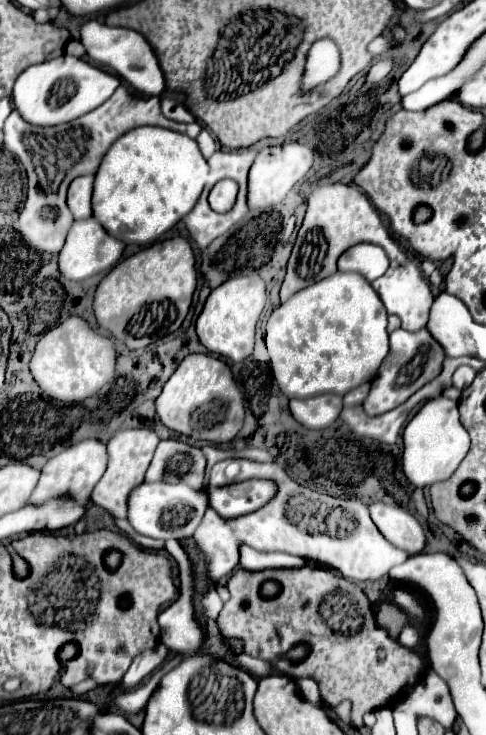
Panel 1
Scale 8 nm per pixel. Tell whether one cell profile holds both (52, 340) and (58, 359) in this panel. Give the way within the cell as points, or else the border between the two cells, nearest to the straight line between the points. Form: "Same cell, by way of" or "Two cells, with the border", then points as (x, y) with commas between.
Same cell, by way of (57, 350)

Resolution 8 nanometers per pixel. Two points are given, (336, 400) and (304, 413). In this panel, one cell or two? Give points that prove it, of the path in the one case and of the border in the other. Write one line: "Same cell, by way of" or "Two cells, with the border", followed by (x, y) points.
Same cell, by way of (320, 401)

